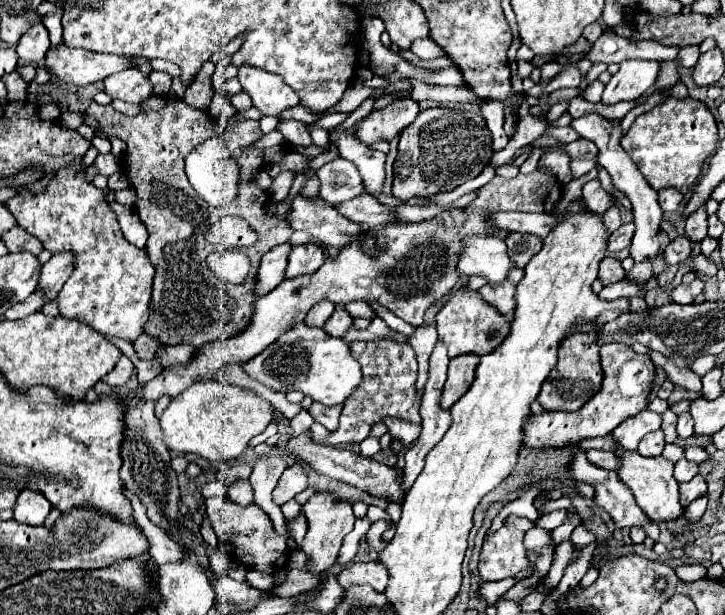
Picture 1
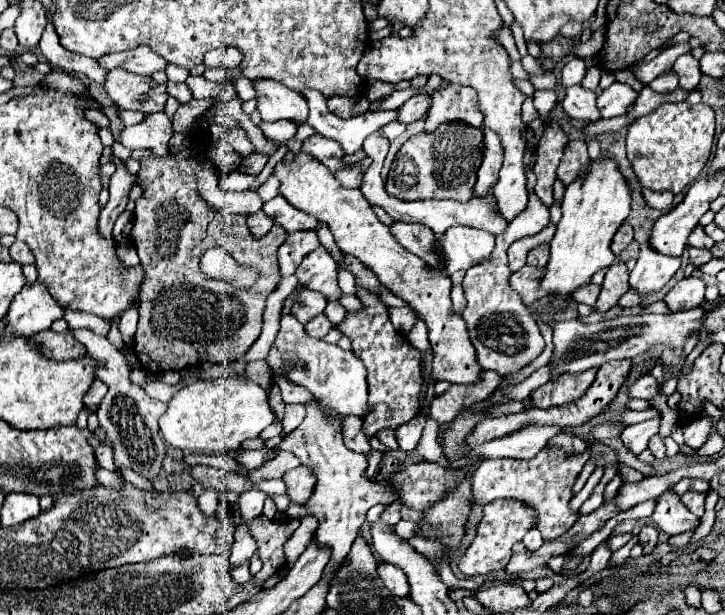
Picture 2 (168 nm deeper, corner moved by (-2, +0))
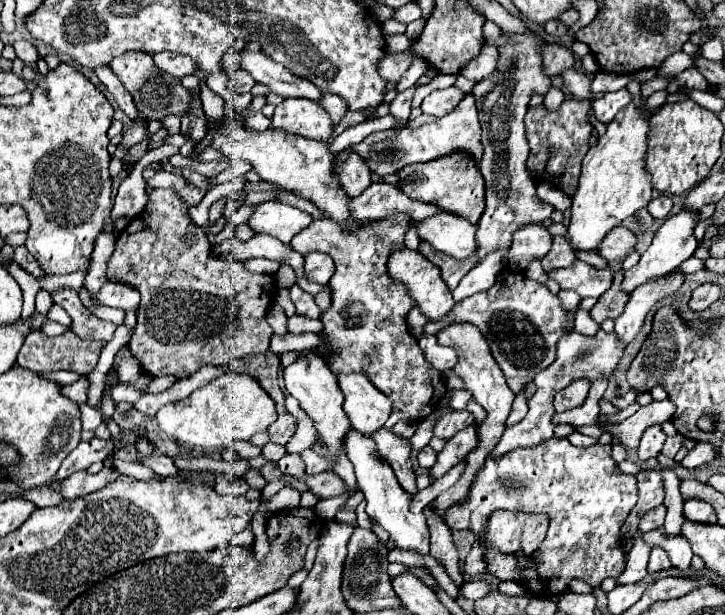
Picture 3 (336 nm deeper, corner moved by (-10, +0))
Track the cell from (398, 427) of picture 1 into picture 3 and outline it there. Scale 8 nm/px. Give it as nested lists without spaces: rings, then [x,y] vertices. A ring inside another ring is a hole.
[[[426,445],[426,447],[420,451],[420,455],[418,455],[420,467],[426,467],[426,469],[430,469],[430,467],[434,465],[434,459],[436,459],[436,451],[434,451],[430,445]]]

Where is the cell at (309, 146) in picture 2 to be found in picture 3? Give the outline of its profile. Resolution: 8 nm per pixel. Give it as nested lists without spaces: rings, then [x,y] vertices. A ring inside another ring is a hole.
[[[346,149],[336,155],[336,161],[340,163],[340,183],[346,195],[350,195],[350,199],[362,195],[370,183],[370,169],[366,167],[364,159]]]

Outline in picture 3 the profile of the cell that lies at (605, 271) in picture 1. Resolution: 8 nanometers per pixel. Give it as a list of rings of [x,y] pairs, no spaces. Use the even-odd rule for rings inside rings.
[[[624,269],[616,271],[616,275],[614,275],[614,285],[598,299],[598,303],[596,303],[594,309],[590,311],[590,315],[592,315],[592,319],[594,319],[596,323],[602,323],[604,319],[616,319],[616,317],[624,311],[624,307],[626,307],[626,303],[628,303],[628,295],[624,295],[624,293],[620,291],[622,273],[624,273]]]

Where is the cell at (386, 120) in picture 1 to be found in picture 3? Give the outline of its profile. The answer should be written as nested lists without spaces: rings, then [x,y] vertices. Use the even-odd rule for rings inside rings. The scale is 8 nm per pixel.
[[[448,87],[448,89],[436,89],[432,91],[424,101],[422,101],[422,113],[432,115],[432,117],[444,117],[450,113],[462,99],[466,97],[464,91],[458,87]]]

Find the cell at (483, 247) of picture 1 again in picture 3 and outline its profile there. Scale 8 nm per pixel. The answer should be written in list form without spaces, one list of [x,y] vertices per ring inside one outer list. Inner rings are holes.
[[[438,213],[422,223],[416,223],[420,241],[430,243],[454,259],[466,259],[476,251],[476,225],[454,213]]]

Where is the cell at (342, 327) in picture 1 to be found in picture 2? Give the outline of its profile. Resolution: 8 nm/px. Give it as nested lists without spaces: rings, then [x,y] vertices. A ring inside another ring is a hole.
[[[318,315],[316,319],[312,319],[312,321],[306,325],[306,331],[308,331],[308,335],[322,339],[322,337],[328,335],[328,331],[330,331],[332,327],[334,327],[334,325],[330,323],[330,319],[326,319],[324,315]]]

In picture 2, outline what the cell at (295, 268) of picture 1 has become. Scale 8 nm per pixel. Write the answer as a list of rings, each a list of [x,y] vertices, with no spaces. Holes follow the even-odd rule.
[[[322,245],[316,251],[308,253],[296,269],[296,277],[302,285],[324,293],[327,300],[332,303],[340,303],[342,297],[342,291],[336,283],[336,275],[336,263]]]

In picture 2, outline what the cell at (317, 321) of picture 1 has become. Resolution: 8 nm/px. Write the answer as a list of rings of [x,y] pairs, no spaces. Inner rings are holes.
[[[306,289],[306,291],[302,291],[298,295],[298,303],[294,305],[292,313],[302,325],[306,325],[310,319],[320,315],[324,309],[326,309],[326,297],[322,293],[318,293],[318,291]]]

